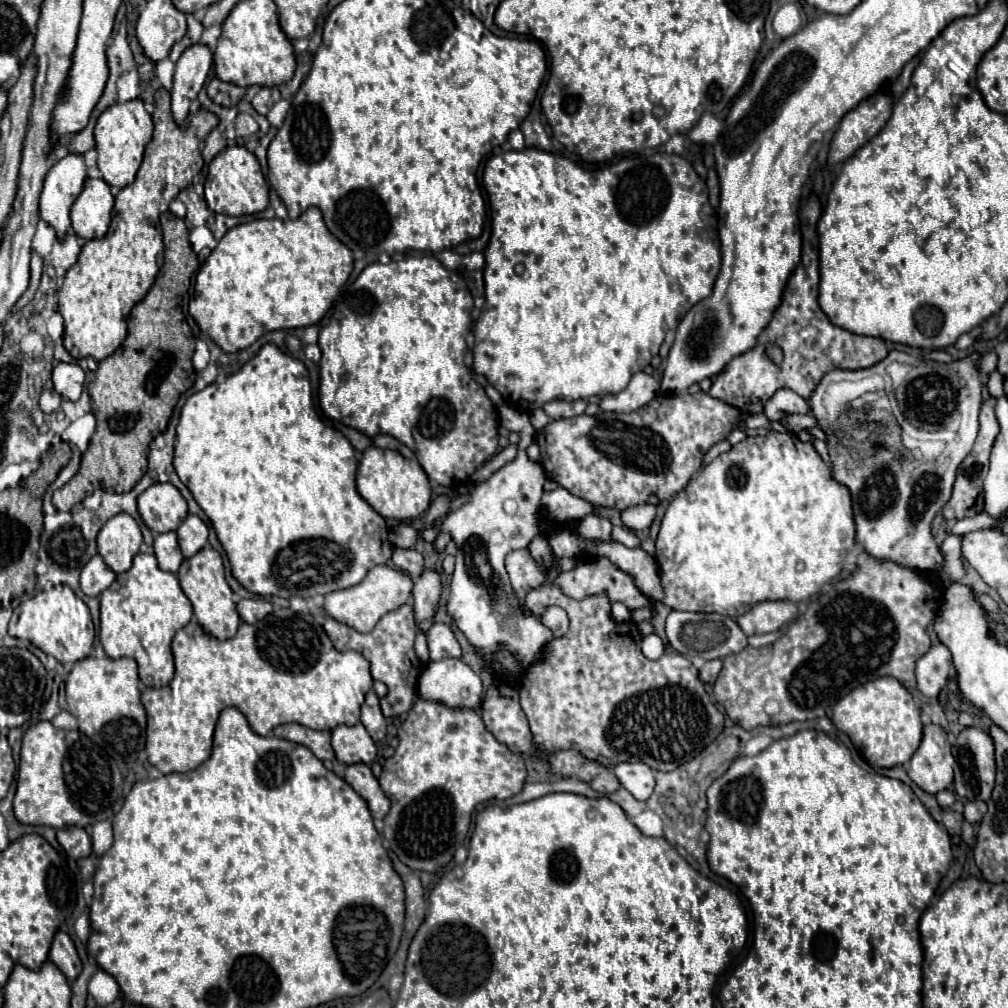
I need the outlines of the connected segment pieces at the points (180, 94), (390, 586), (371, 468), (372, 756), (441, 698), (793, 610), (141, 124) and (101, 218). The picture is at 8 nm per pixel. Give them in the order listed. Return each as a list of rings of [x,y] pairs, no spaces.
[[[202,44],[190,46],[176,62],[174,90],[172,90],[172,114],[178,126],[184,124],[188,116],[188,108],[192,100],[196,100],[198,92],[202,90],[210,66],[212,66],[212,52]]]
[[[374,566],[360,584],[326,594],[324,610],[334,620],[338,620],[338,622],[342,622],[342,624],[346,624],[358,632],[370,632],[384,614],[394,612],[402,604],[410,602],[412,588],[414,588],[414,582],[406,572],[394,570],[390,566]]]
[[[370,446],[364,450],[364,456],[358,464],[356,474],[358,494],[382,516],[394,518],[400,522],[414,520],[426,512],[432,498],[432,488],[426,472],[418,464],[418,460],[408,460],[400,452],[382,450],[378,446]]]
[[[362,724],[338,726],[332,730],[332,748],[340,764],[372,764],[376,760],[378,748]]]
[[[444,658],[426,664],[418,680],[418,696],[452,710],[478,710],[482,700],[482,682],[462,660]]]
[[[786,600],[780,602],[760,602],[752,606],[750,612],[736,618],[738,626],[744,630],[744,634],[766,634],[776,632],[784,628],[788,622],[792,622],[798,616],[798,606]]]
[[[134,98],[124,104],[114,104],[100,114],[98,124],[94,128],[94,138],[96,138],[98,168],[102,172],[102,178],[110,186],[124,188],[134,180],[146,144],[152,140],[152,116],[144,110],[144,102],[140,98]]]
[[[102,178],[86,180],[82,194],[76,198],[70,210],[74,232],[84,240],[106,236],[112,220],[112,208],[114,196],[110,186]]]

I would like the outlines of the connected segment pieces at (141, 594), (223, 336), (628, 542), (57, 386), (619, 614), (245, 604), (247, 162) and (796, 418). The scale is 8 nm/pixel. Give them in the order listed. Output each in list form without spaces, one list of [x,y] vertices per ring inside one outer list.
[[[136,554],[128,572],[118,574],[114,584],[100,594],[100,642],[110,658],[134,658],[138,662],[140,680],[150,688],[162,688],[170,684],[174,676],[174,656],[170,650],[174,634],[184,628],[192,618],[192,604],[180,588],[176,574],[158,568],[154,554]]]
[[[308,208],[296,220],[252,220],[230,228],[202,264],[196,274],[194,296],[190,299],[188,312],[200,330],[226,354],[238,352],[254,344],[264,332],[318,324],[340,297],[339,292],[342,292],[352,272],[352,262],[352,250],[328,232],[318,208]]]
[[[614,526],[612,538],[614,538],[614,542],[620,542],[628,548],[640,548],[640,538],[632,530],[628,530],[628,528]]]
[[[58,362],[58,366],[54,366],[52,372],[52,382],[54,382],[54,390],[62,398],[76,402],[84,390],[84,372],[76,362],[74,364]]]
[[[622,602],[612,604],[612,618],[614,618],[614,622],[632,622],[630,610]]]
[[[250,598],[250,600],[240,600],[238,602],[238,614],[248,624],[254,624],[254,622],[262,620],[270,612],[272,612],[272,604],[266,602],[266,600]]]
[[[232,146],[222,150],[210,164],[210,172],[204,184],[204,200],[216,214],[244,216],[262,212],[268,206],[268,184],[262,176],[258,158],[244,146]]]
[[[790,414],[782,420],[782,424],[792,430],[792,432],[802,432],[802,430],[808,430],[808,428],[816,428],[818,426],[818,420],[814,418],[814,414]]]

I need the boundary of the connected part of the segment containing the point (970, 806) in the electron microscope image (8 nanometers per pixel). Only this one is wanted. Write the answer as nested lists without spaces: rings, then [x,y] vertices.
[[[966,800],[966,804],[964,804],[964,818],[968,822],[976,824],[976,822],[982,820],[984,814],[986,814],[986,802],[982,802],[982,800]]]

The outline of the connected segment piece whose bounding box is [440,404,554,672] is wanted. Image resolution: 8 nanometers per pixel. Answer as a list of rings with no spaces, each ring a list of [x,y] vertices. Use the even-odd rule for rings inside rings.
[[[512,404],[500,406],[498,414],[500,426],[508,430],[522,430],[516,458],[494,472],[490,480],[474,486],[470,502],[452,510],[440,524],[458,546],[456,570],[450,582],[448,614],[476,648],[480,658],[484,658],[486,652],[494,652],[494,648],[510,648],[510,652],[522,660],[522,670],[526,672],[526,668],[530,668],[530,664],[546,652],[546,644],[554,640],[554,634],[542,624],[540,616],[526,614],[522,602],[514,596],[510,576],[504,568],[504,558],[512,550],[526,548],[538,534],[538,506],[546,472],[538,462],[526,456],[526,446],[534,440],[534,428],[528,414]]]

